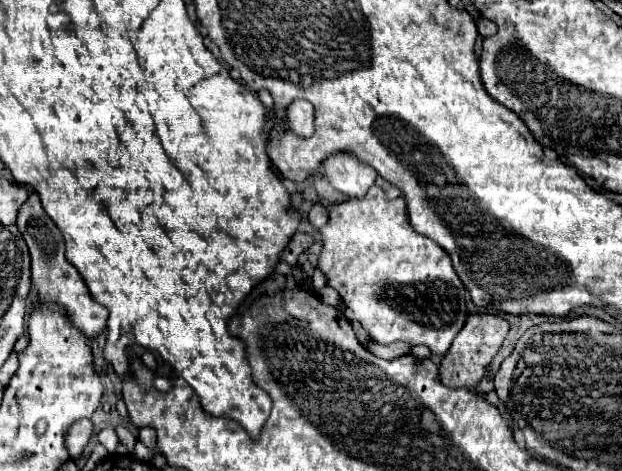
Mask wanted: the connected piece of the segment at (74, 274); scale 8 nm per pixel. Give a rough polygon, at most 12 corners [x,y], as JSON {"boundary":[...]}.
{"boundary":[[36,192],[18,212],[32,282],[88,338],[108,310],[64,256],[64,240]]}

